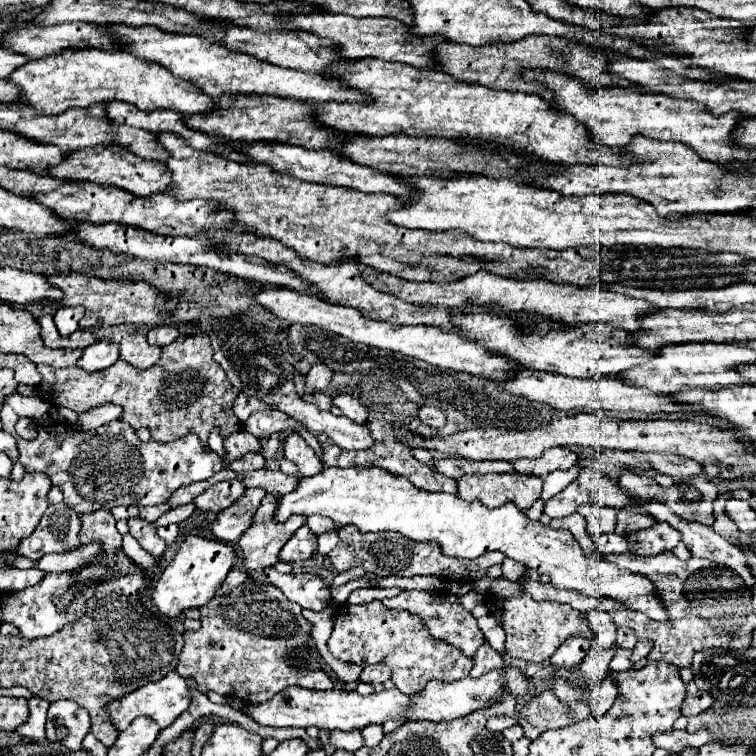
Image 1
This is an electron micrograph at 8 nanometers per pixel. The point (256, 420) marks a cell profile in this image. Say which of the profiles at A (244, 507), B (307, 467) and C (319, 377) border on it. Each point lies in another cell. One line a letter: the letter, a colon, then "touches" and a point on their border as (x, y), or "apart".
A: apart
B: touches (306, 442)
C: apart

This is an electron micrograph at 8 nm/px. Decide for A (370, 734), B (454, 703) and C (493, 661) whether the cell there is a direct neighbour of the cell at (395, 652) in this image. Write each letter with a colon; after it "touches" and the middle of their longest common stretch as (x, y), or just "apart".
A: apart
B: touches (426, 685)
C: touches (471, 668)

